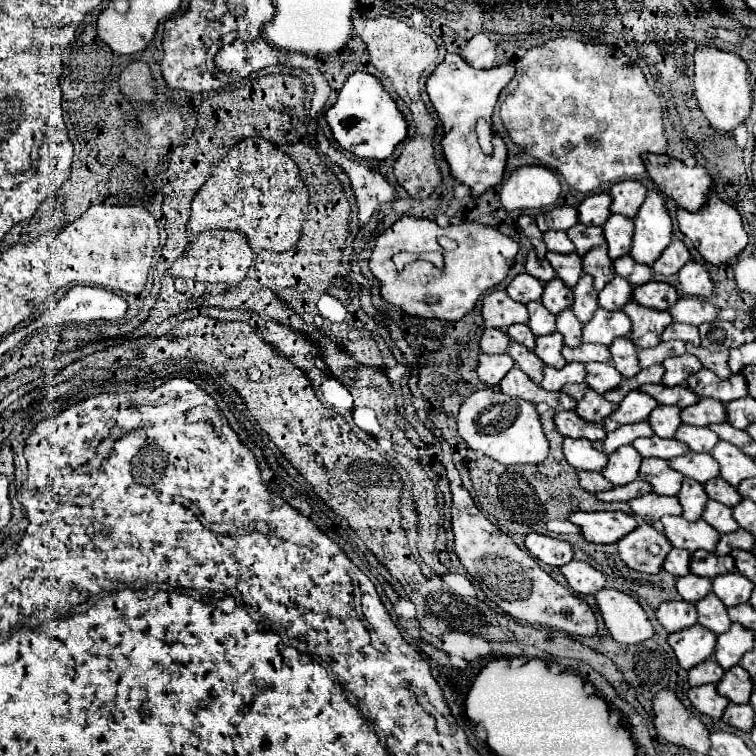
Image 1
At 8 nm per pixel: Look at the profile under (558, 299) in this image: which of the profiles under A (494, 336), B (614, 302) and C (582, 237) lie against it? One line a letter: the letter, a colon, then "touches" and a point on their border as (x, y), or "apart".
A: apart
B: apart
C: apart

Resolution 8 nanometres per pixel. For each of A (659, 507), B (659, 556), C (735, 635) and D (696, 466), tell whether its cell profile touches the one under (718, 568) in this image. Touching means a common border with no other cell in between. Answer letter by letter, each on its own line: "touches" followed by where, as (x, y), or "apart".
A: apart
B: apart
C: apart
D: apart

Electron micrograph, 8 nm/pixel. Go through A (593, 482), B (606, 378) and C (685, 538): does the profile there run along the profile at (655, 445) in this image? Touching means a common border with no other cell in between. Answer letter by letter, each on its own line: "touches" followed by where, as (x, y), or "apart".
A: apart
B: apart
C: apart

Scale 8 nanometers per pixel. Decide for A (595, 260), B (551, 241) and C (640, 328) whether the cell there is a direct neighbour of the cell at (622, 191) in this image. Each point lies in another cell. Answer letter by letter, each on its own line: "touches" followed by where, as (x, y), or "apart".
A: apart
B: apart
C: apart

